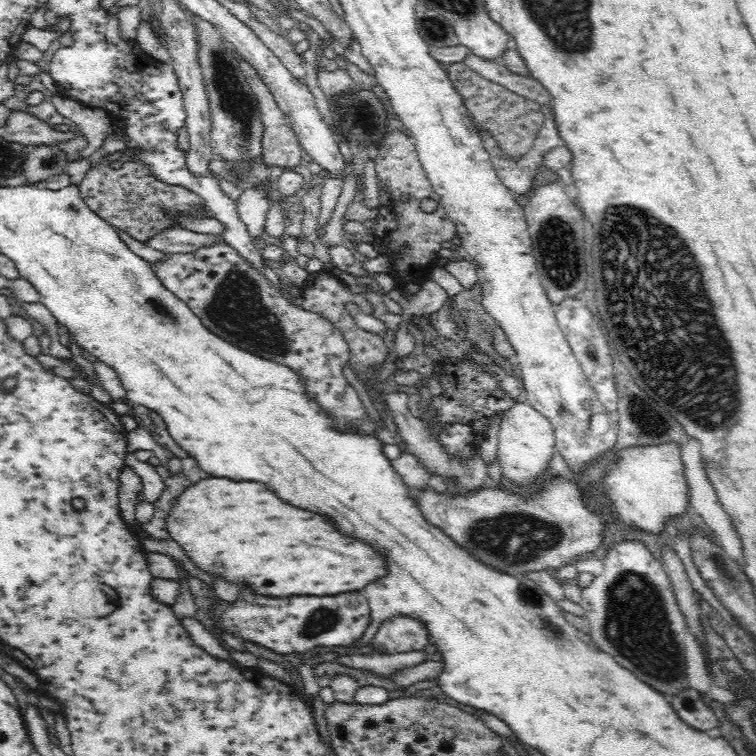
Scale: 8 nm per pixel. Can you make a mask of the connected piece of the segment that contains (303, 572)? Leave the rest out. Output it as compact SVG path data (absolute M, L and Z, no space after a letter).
M206 476L184 488L165 517L170 536L186 550L198 565L220 568L232 578L248 578L260 592L310 592L314 595L358 590L386 575L388 558L384 548L344 532L330 514L296 506L278 496L276 489L260 480L235 480L224 476Z

